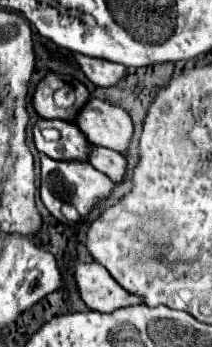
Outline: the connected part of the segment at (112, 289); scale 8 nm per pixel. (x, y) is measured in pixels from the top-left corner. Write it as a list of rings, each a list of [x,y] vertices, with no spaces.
[[[76,262],[74,264],[74,280],[78,284],[80,296],[90,310],[112,312],[122,306],[140,304],[138,296],[128,294],[104,266],[96,262]]]

